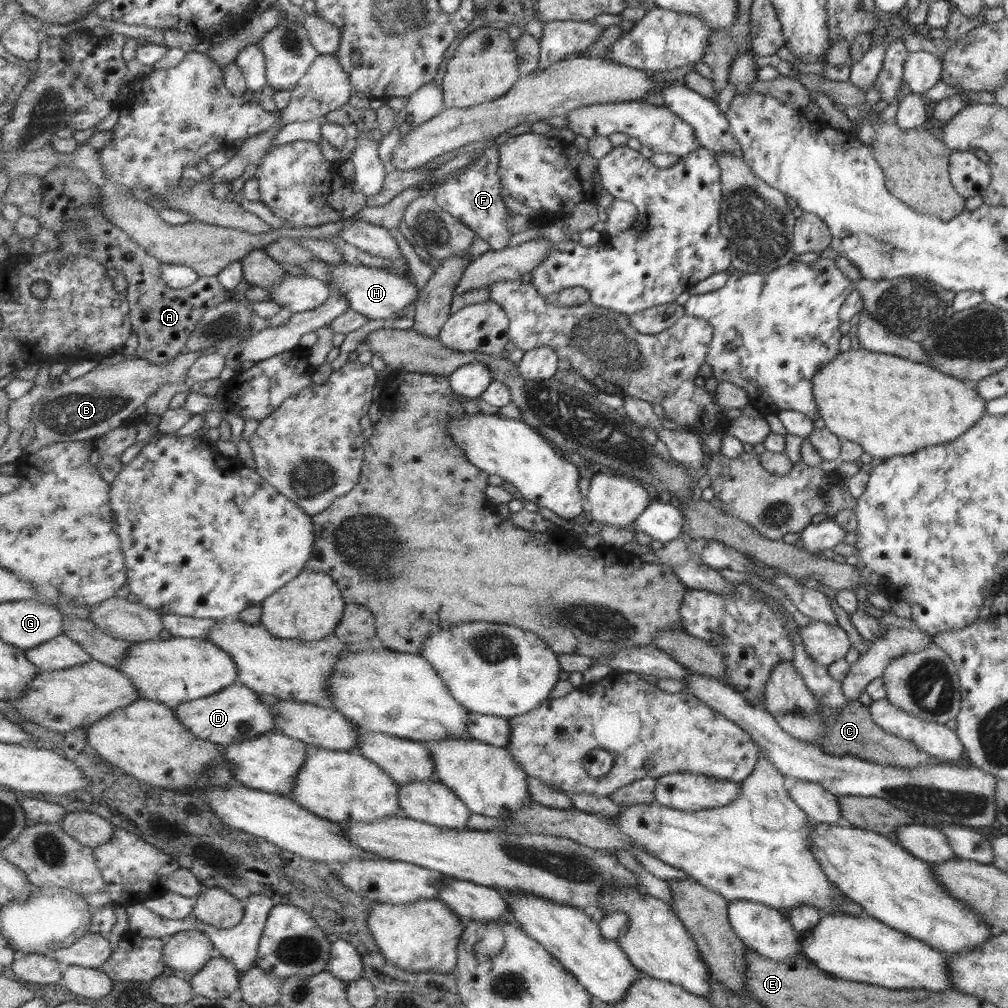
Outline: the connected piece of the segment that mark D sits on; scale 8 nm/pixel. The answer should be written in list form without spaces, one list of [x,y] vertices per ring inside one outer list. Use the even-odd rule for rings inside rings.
[[[239,682],[215,695],[181,703],[176,709],[176,716],[190,728],[190,731],[201,740],[211,740],[215,744],[228,745],[254,739],[266,732],[275,731],[276,713],[269,705],[259,700],[259,693]]]

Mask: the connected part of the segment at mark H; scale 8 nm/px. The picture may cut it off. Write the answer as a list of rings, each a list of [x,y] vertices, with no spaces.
[[[346,260],[336,265],[331,264],[329,267],[332,291],[341,291],[349,299],[350,308],[354,311],[373,320],[383,318],[386,320],[386,325],[396,318],[401,318],[403,308],[420,299],[422,290],[417,289],[409,275],[362,264],[351,264]]]

